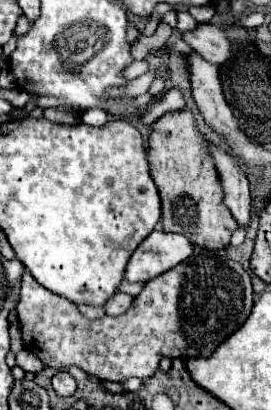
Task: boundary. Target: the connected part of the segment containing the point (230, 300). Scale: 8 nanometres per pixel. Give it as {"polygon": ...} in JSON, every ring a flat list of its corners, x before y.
{"polygon":[[194,248,192,256,164,272,162,276,152,278,144,284,142,292,134,298,130,310,120,316,106,316,100,320,88,320,82,316,74,302,46,290,40,286,30,272,22,276,20,300,16,304,20,330,24,348,38,356,44,366,78,366,86,374,96,376,100,380,124,382,130,376,150,378,158,370,158,362,162,356,170,358,198,358,210,356,218,344,222,344,230,334,234,334,252,310,252,284,248,272,234,260,230,260,222,252,210,252,204,248]]}

